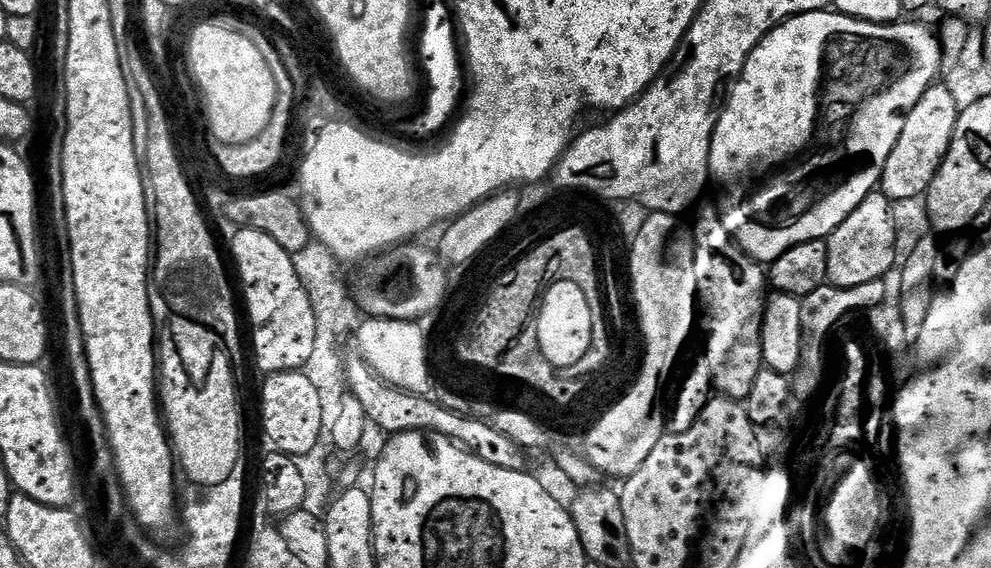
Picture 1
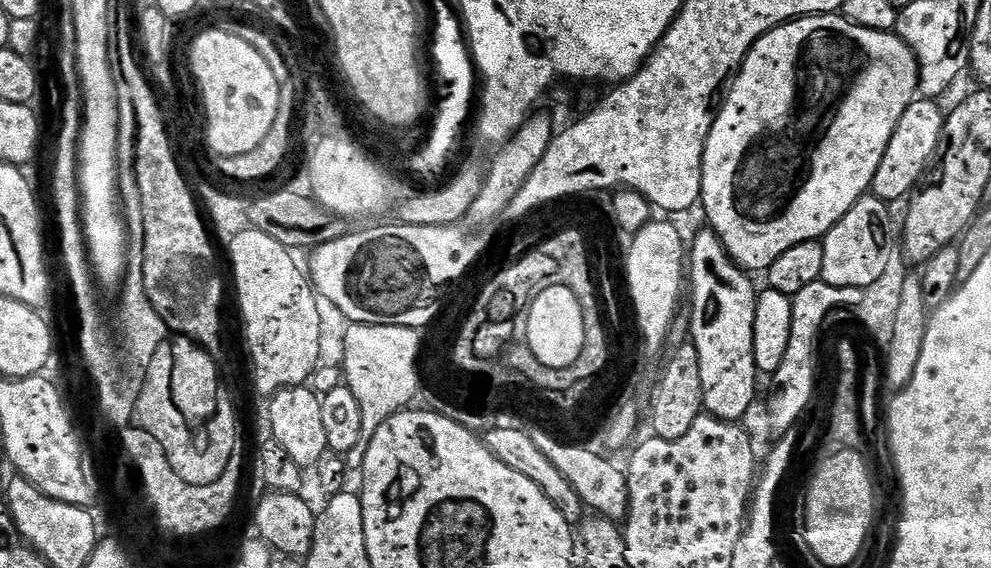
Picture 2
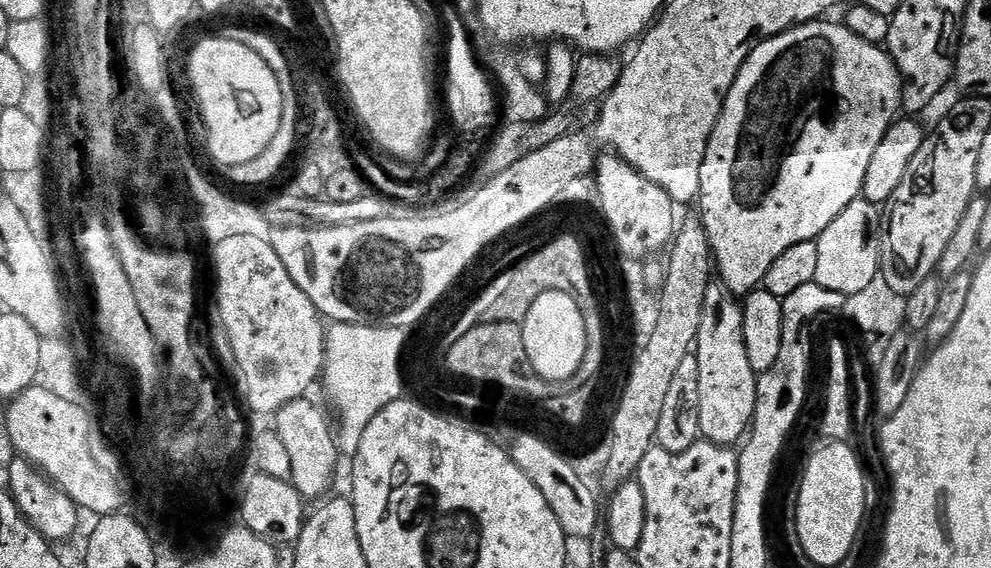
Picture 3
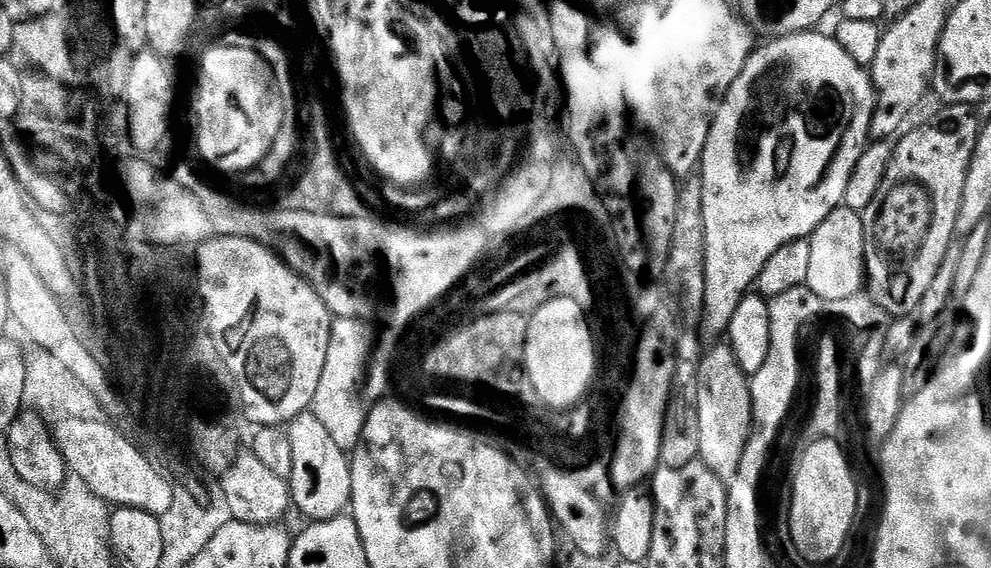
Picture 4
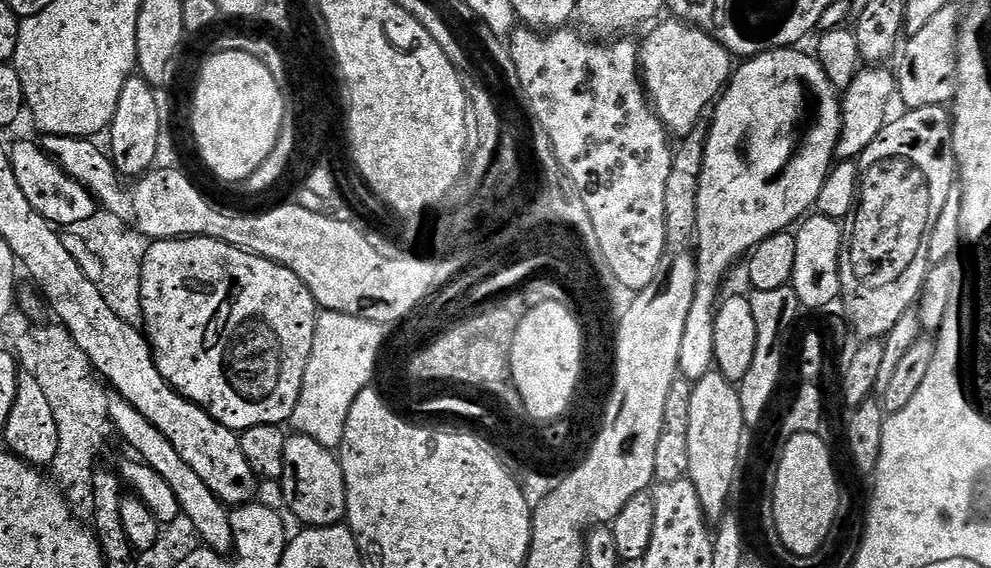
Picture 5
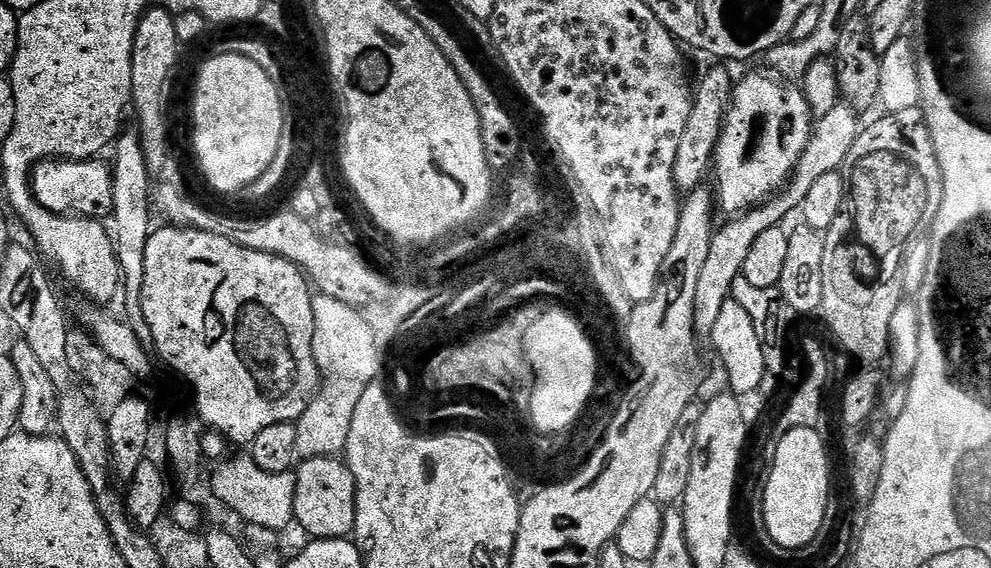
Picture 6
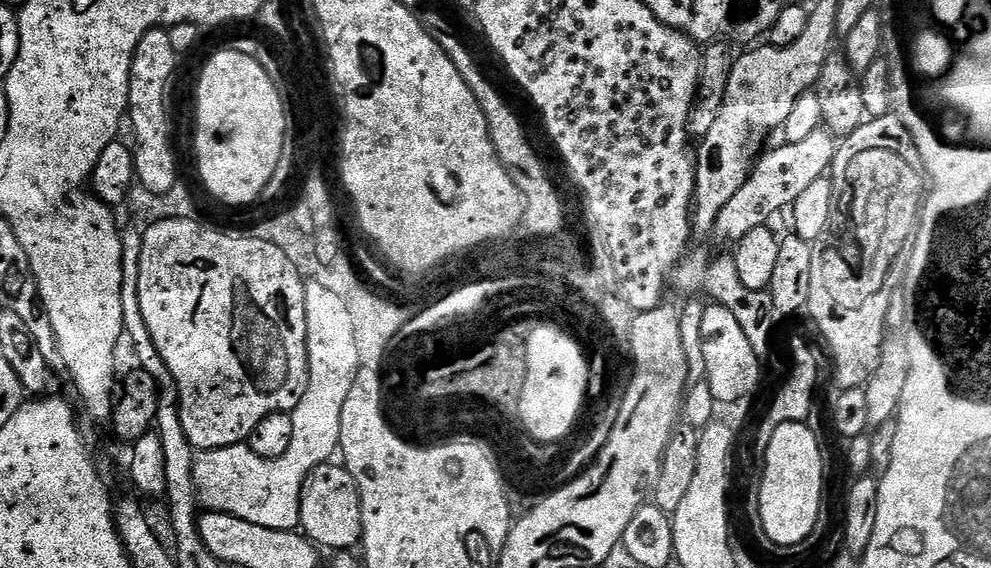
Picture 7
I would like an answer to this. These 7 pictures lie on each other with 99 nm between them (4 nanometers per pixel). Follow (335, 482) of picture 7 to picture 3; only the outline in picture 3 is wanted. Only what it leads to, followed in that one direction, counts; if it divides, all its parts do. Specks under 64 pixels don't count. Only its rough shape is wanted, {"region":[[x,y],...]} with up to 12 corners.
{"region":[[311,399],[274,413],[290,483],[320,496],[342,460],[334,428]]}

